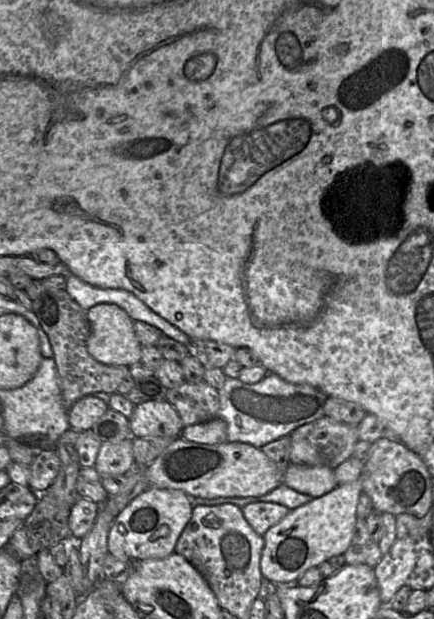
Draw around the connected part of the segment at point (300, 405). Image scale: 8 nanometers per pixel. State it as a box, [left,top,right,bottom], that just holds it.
[216,373,328,448]

